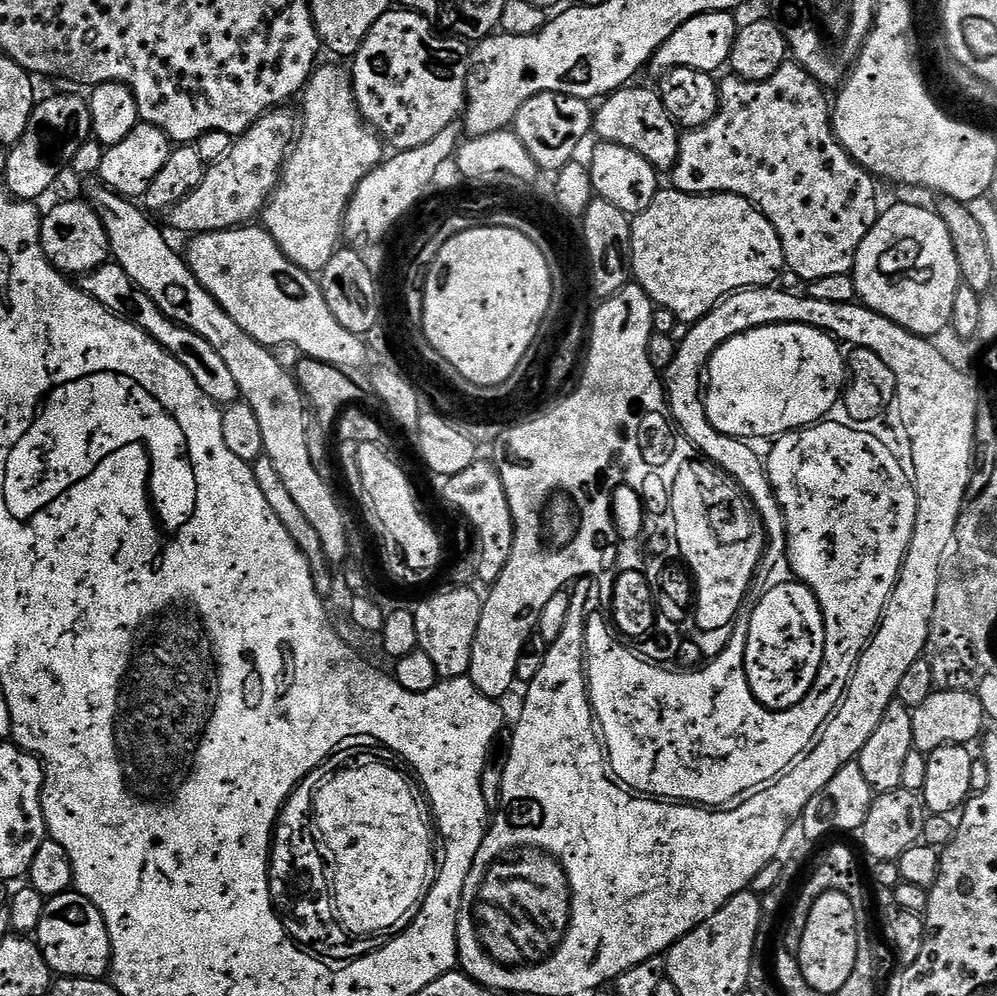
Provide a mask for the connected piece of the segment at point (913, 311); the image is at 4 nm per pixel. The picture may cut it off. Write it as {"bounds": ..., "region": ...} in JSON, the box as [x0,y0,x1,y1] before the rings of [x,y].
{"bounds":[851,204,962,338],"region":[[[896,204],[877,215],[874,226],[862,246],[856,251],[856,261],[851,270],[851,278],[856,287],[859,303],[865,308],[882,314],[890,322],[902,326],[917,338],[936,336],[952,323],[954,314],[954,294],[962,287],[958,257],[954,242],[945,222],[931,207],[919,208],[916,204]]]}

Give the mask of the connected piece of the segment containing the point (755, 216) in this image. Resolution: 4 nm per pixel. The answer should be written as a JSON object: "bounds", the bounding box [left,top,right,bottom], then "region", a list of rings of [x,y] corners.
{"bounds":[632,186,785,326],"region":[[[668,186],[657,192],[654,202],[650,202],[650,206],[646,206],[646,210],[642,210],[632,220],[632,275],[635,283],[639,284],[642,291],[652,299],[653,305],[660,307],[661,304],[666,311],[673,312],[684,323],[684,326],[691,326],[697,320],[707,316],[721,300],[731,296],[733,292],[775,285],[780,271],[783,273],[785,268],[782,242],[778,238],[774,226],[762,215],[760,209],[753,206],[746,198],[729,192],[717,192],[711,196],[687,196],[685,192],[677,192],[675,188]]]}

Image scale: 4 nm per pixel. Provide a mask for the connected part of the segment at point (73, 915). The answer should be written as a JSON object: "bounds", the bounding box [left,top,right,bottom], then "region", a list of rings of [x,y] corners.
{"bounds":[34,890,112,980],"region":[[[69,890],[45,903],[42,922],[38,922],[34,939],[46,962],[57,977],[73,976],[99,980],[109,975],[112,966],[112,943],[102,914],[80,892]]]}

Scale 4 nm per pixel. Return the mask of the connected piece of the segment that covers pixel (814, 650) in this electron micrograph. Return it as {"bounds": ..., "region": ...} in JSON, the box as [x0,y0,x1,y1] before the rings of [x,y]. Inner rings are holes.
{"bounds":[744,580,826,710],"region":[[[789,580],[770,589],[750,612],[744,669],[759,704],[773,710],[793,708],[808,696],[825,657],[826,630],[820,603],[807,585]]]}

